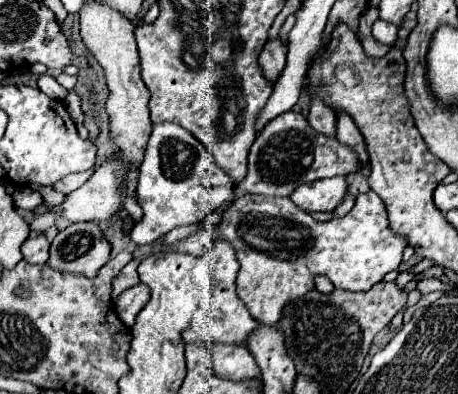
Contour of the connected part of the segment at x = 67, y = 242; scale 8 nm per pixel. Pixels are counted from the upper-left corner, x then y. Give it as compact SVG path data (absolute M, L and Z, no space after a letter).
M77 222L55 236L47 264L61 272L93 278L109 260L109 252L111 246L105 240L99 224Z

